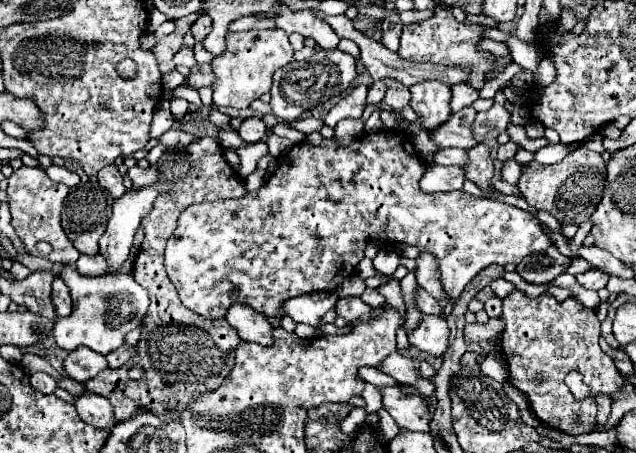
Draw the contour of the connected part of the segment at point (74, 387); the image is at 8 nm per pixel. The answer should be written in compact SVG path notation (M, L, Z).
M63 378L63 380L59 382L59 386L65 388L65 390L67 390L69 394L73 394L73 396L83 396L83 394L85 394L85 386L79 384L79 382L73 382L71 378Z

